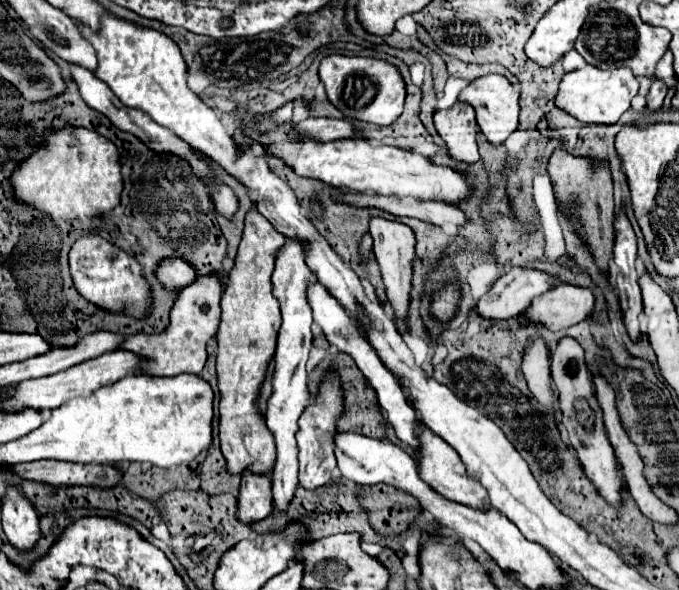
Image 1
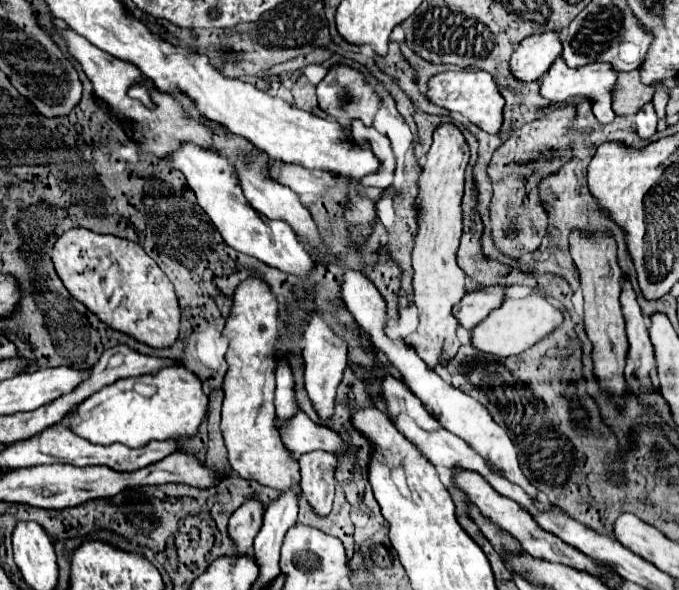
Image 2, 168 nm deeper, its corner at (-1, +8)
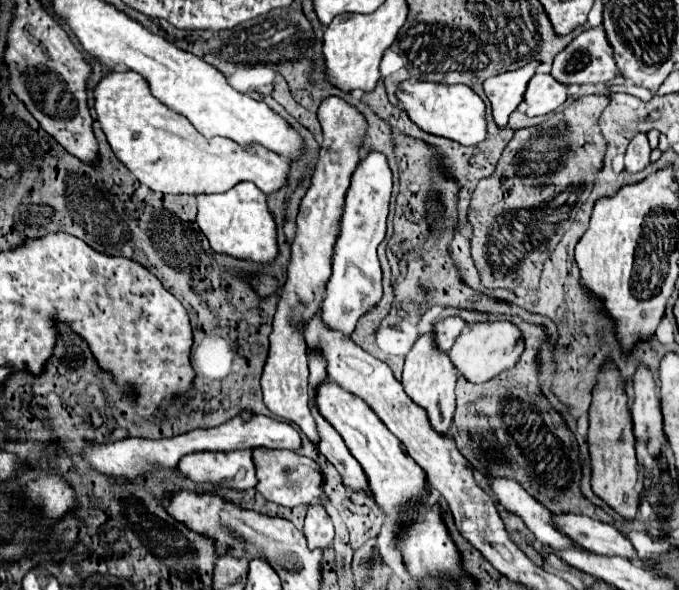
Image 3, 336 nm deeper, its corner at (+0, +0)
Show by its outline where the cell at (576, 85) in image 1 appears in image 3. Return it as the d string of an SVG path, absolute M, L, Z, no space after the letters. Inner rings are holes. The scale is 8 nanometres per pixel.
M535 74L527 86L521 108L527 116L541 116L557 110L567 100L569 84L555 80L551 74Z

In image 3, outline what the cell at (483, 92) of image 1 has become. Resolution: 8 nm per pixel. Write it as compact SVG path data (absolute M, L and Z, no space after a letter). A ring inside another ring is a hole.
M407 80L399 86L397 98L401 108L407 110L411 120L431 134L451 138L463 146L477 146L487 138L485 102L465 84L435 84L435 82L413 82Z

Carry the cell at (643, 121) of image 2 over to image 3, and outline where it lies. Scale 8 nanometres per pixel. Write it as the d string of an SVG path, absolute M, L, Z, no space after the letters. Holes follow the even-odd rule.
M637 134L625 154L625 168L629 172L637 172L641 168L645 168L649 164L649 156L651 156L651 146L647 140L647 134Z

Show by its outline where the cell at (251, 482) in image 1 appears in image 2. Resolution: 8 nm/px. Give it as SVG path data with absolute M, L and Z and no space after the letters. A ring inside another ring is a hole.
M256 498L246 500L228 522L228 536L236 546L236 556L252 554L252 540L262 526L264 508Z

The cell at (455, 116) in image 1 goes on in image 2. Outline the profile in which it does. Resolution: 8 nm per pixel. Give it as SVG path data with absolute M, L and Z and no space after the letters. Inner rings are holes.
M442 124L434 132L432 148L424 158L422 174L418 178L418 196L416 196L418 198L416 200L418 232L414 236L414 248L412 248L412 268L414 268L412 296L414 296L414 306L418 308L420 324L418 324L416 332L406 338L406 344L416 350L416 354L428 364L430 370L434 370L444 360L452 360L460 348L460 342L456 336L458 320L452 316L452 306L458 304L460 298L466 294L466 290L464 290L466 274L460 272L460 266L456 262L456 250L458 250L458 242L462 236L462 206L460 206L460 202L462 202L462 194L464 194L464 170L466 170L468 158L470 158L470 150L468 150L464 136L460 134L460 130L452 124Z

